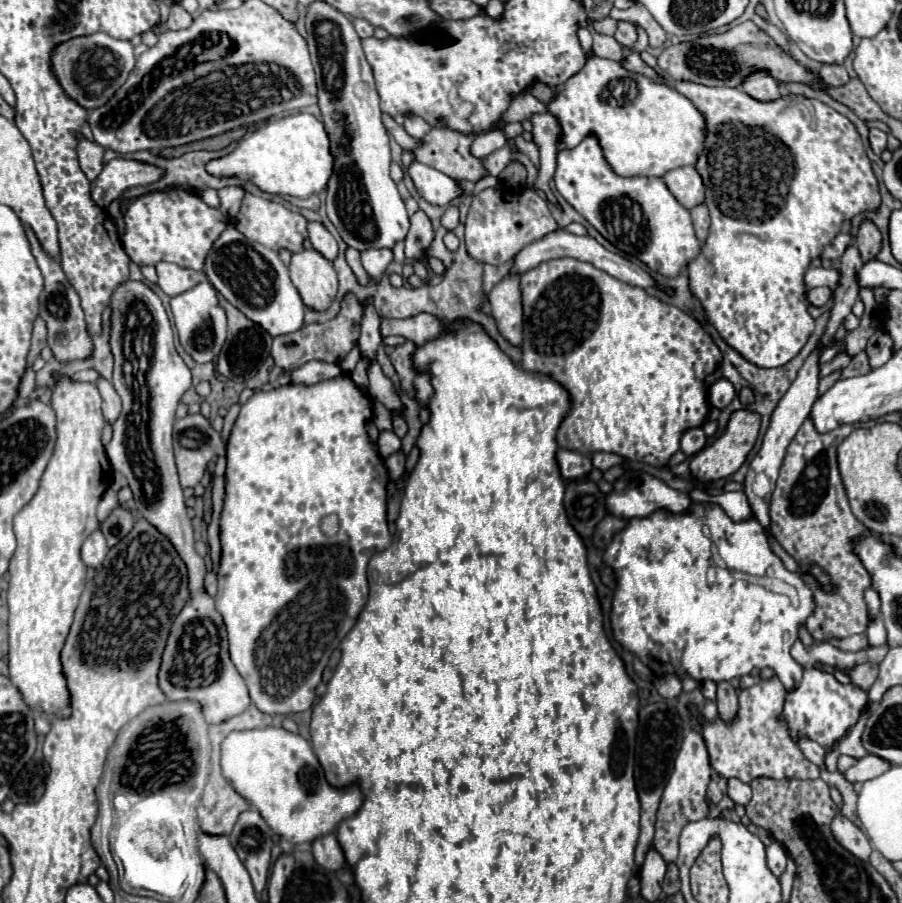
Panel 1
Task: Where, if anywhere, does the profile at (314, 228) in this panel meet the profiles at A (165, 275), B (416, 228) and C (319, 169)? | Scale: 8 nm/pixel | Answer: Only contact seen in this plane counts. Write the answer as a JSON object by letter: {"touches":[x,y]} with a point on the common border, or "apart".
{"A":"apart","B":"apart","C":"apart"}

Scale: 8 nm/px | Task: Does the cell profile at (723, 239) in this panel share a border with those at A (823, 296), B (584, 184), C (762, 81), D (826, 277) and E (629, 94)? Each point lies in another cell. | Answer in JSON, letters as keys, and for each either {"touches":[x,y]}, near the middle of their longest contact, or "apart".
{"A":{"touches":[806,296]},"B":{"touches":[696,255]},"C":{"touches":[757,99]},"D":{"touches":[804,277]},"E":{"touches":[699,111]}}

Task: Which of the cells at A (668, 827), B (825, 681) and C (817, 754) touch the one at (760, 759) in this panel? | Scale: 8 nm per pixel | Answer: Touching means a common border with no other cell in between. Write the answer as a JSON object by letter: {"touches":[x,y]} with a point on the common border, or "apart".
{"A":{"touches":[706,750]},"B":{"touches":[785,720]},"C":{"touches":[806,757]}}

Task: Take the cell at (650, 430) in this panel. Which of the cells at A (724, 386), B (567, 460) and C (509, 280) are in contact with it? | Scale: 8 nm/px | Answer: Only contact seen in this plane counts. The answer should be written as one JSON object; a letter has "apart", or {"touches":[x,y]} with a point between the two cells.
{"A":{"touches":[707,397]},"B":{"touches":[575,451]},"C":{"touches":[522,309]}}

